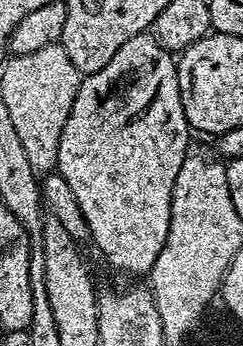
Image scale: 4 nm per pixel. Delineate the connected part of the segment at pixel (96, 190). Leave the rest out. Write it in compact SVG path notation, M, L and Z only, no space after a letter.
M146 31L127 39L119 51L111 58L111 63L103 67L103 71L88 74L82 80L75 95L75 103L71 107L71 115L67 115L67 123L63 123L63 135L59 135L59 155L57 156L56 172L67 179L67 187L71 187L71 195L75 195L75 203L79 203L79 211L85 217L89 228L88 240L114 265L125 273L141 273L147 275L159 255L163 251L163 243L167 243L167 227L171 223L171 191L175 187L175 179L179 176L179 167L183 167L185 152L191 144L191 130L181 102L179 91L179 75L174 54L157 41L152 32Z

